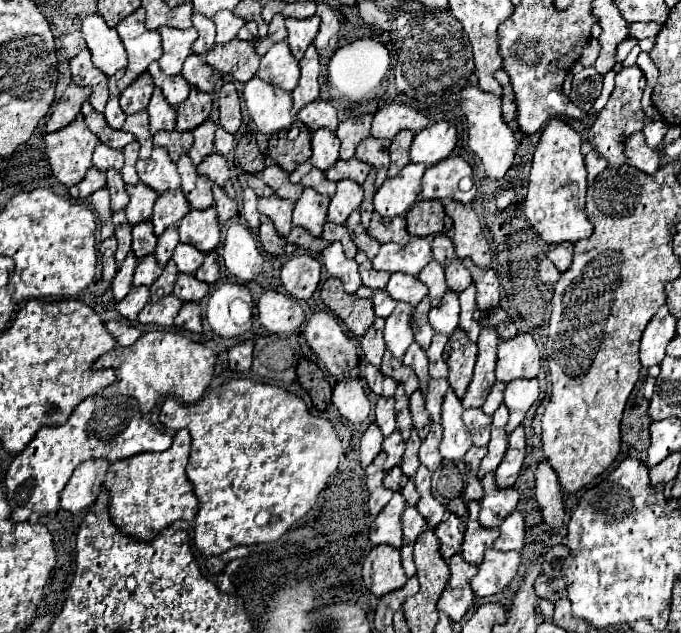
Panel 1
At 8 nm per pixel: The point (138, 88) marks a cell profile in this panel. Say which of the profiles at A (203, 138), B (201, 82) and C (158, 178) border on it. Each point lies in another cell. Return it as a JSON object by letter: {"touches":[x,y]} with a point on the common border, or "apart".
{"A":"apart","B":"apart","C":"apart"}

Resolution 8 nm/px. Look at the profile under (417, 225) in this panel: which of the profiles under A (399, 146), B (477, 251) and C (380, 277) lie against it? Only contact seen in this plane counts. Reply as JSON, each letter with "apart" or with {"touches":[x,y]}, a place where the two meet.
{"A":"apart","B":{"touches":[447,217]},"C":"apart"}

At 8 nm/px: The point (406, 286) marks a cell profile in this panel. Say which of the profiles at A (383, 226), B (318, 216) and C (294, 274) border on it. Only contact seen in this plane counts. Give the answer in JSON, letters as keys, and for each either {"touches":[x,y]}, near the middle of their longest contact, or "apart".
{"A":"apart","B":"apart","C":"apart"}

